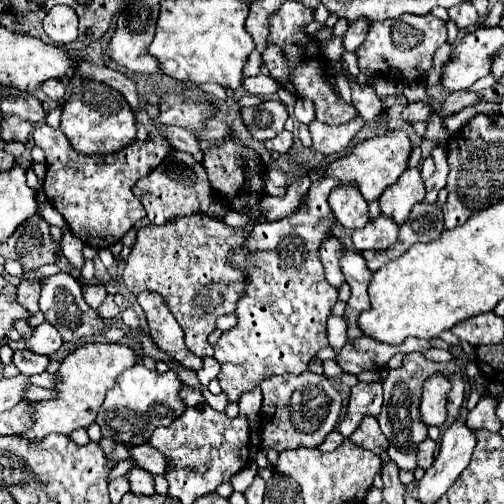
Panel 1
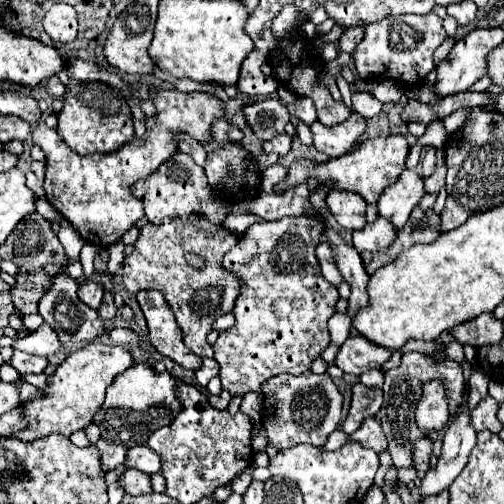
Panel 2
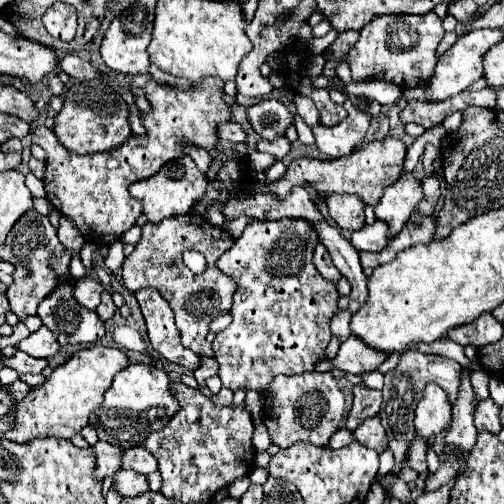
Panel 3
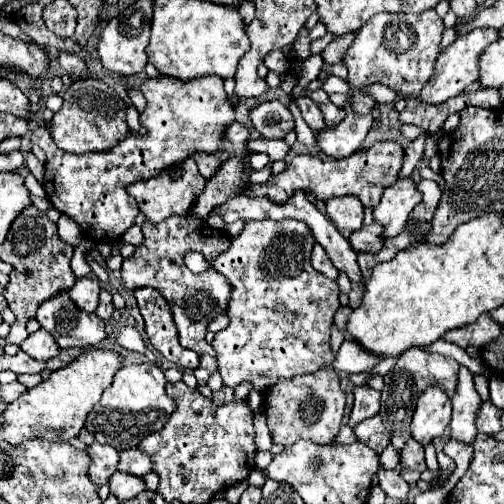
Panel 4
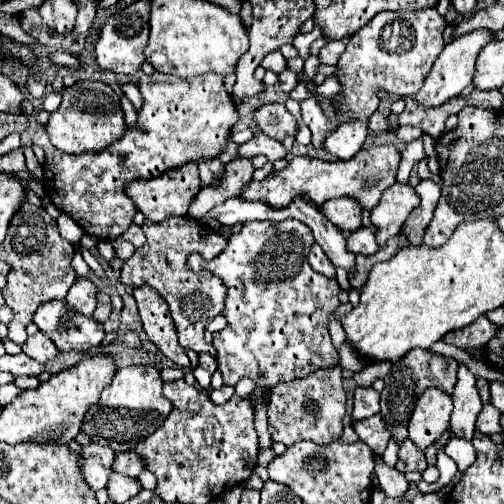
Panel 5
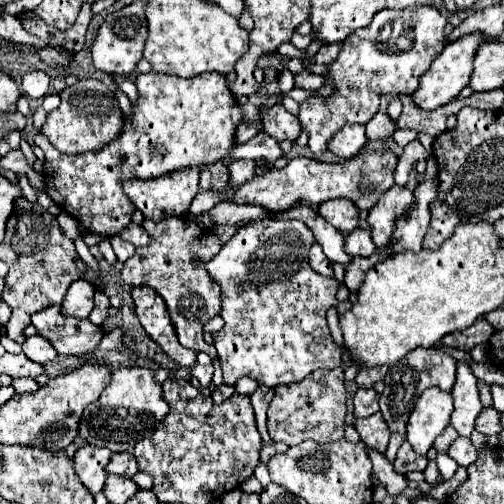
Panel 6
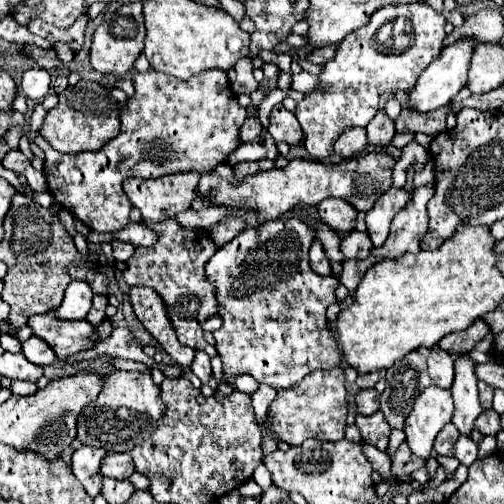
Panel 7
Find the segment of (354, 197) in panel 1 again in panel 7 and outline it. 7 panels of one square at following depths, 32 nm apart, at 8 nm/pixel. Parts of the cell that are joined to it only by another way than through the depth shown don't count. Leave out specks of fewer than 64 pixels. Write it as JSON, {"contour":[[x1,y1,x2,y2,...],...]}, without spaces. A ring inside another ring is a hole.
{"contour":[[324,200,320,204,316,204,318,216,324,224,328,224,328,228,332,228,334,232,352,232,356,226,356,210,344,202,344,200]]}

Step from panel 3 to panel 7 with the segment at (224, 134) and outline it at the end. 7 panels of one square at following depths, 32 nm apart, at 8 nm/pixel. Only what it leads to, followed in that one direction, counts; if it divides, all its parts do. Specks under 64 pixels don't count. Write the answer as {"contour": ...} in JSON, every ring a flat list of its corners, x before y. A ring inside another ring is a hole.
{"contour":[[250,116,250,118,246,120,246,124,242,126,240,138,242,138,242,142,248,142,248,140,254,140,260,132,262,132,262,124,260,124,260,120,258,120,256,116]]}

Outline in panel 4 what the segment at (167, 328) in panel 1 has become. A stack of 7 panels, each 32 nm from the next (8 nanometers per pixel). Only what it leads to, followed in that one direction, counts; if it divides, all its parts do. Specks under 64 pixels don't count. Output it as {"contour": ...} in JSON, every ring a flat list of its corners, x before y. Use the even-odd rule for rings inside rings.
{"contour":[[138,288,134,290,140,314,144,318,144,328,150,344,170,362,174,362,182,370,198,368,198,354,186,350,178,342,178,332,172,320,172,310,162,294,154,288]]}

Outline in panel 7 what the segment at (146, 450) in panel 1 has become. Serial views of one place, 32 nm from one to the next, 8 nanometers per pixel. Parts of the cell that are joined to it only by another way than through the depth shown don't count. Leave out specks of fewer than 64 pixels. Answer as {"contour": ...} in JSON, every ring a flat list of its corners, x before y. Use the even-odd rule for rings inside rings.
{"contour":[[108,454,100,466,100,474,104,478,128,480,134,474,134,464,130,454]]}

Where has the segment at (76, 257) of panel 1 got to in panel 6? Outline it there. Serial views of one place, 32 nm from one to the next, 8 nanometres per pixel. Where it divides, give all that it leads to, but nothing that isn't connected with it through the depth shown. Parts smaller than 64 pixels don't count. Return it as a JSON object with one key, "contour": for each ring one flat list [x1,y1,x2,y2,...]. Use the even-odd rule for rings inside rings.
{"contour":[[60,212,58,214,58,222,60,222,60,228,64,230,64,234,70,238,70,240,74,240,74,238,78,238,80,236,80,230,78,230,78,222,68,214,68,212]]}

